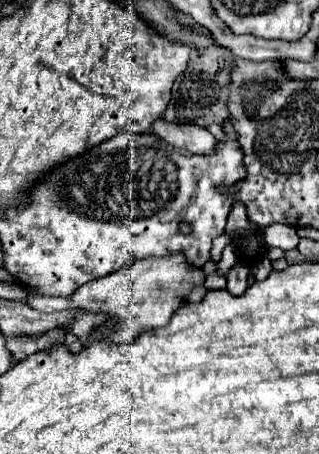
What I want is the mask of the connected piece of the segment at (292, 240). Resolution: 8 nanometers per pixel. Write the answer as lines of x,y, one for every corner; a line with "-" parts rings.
273,223
269,227
265,227
265,243
269,247
279,247
283,251
295,249
299,243
299,235
293,227
289,225
281,225
281,223

